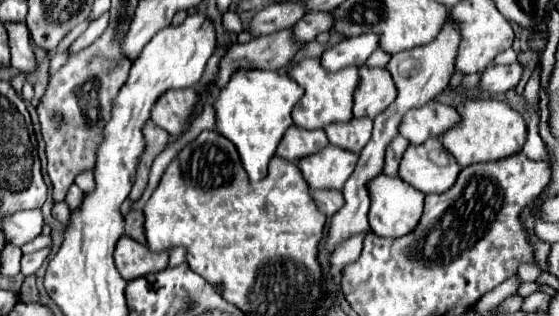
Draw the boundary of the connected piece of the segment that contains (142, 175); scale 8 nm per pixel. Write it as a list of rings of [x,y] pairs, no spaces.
[[[148,121],[146,127],[142,127],[142,133],[144,133],[144,139],[146,139],[146,147],[144,147],[144,153],[142,153],[138,167],[136,167],[136,181],[134,181],[132,191],[130,191],[130,201],[136,201],[142,195],[142,191],[148,183],[150,165],[152,165],[154,157],[164,149],[166,139],[168,139],[168,133],[164,129],[160,129],[158,125],[154,125],[152,121]]]

